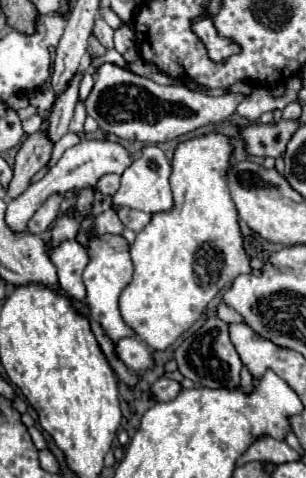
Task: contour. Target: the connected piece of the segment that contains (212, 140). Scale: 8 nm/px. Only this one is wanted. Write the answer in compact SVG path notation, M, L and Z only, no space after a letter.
M206 134L178 144L172 158L170 176L174 208L170 212L154 214L150 224L136 236L130 248L134 276L132 282L120 294L120 314L124 322L134 330L134 334L156 352L164 352L166 348L170 348L170 344L174 344L174 340L202 316L212 298L224 286L228 286L232 278L236 278L242 272L252 272L242 248L236 206L226 186L226 168L230 152L232 148L228 144L228 138L220 134Z

